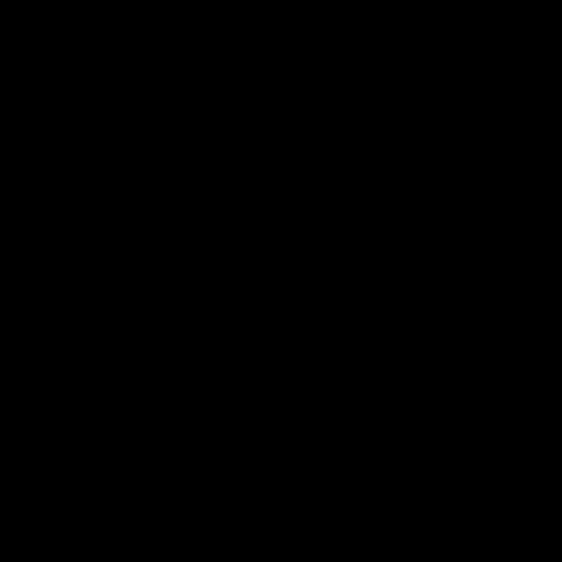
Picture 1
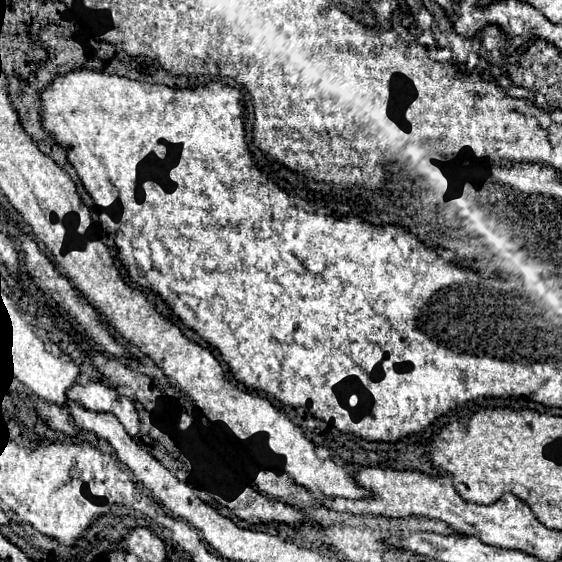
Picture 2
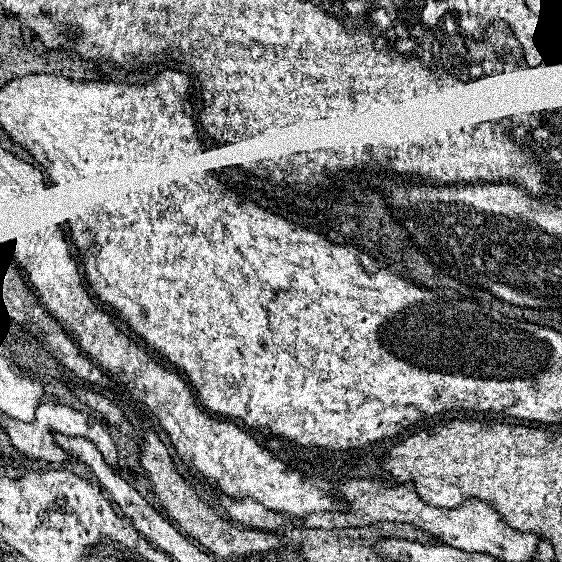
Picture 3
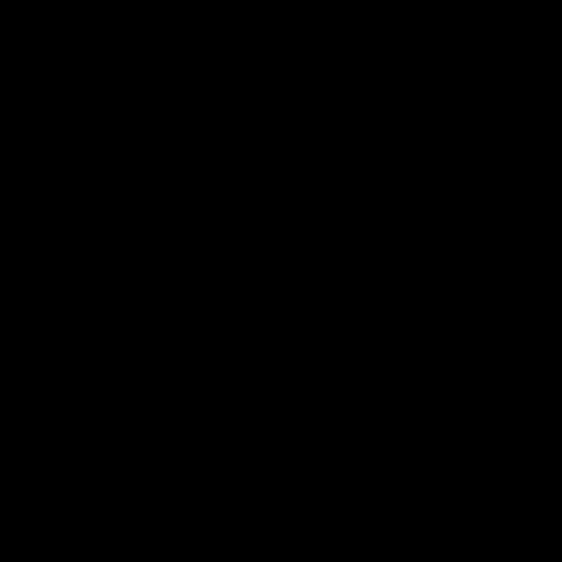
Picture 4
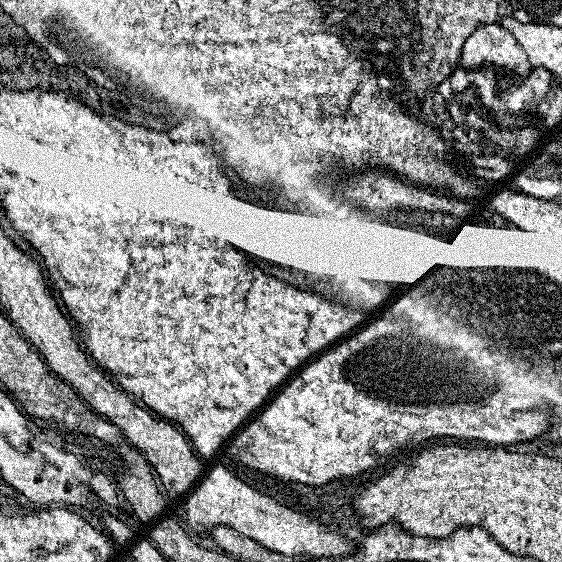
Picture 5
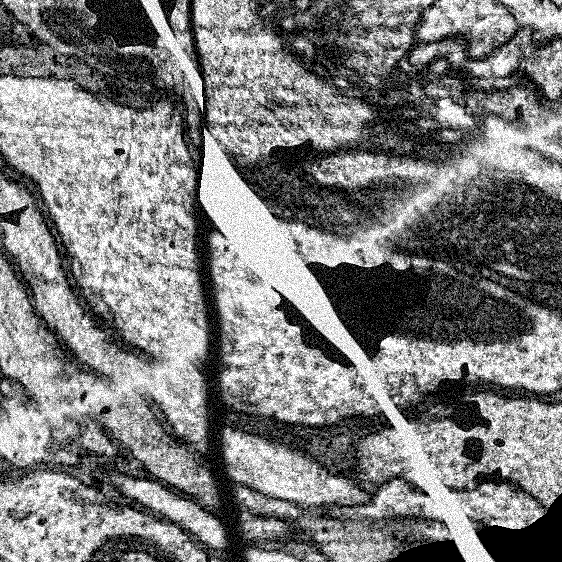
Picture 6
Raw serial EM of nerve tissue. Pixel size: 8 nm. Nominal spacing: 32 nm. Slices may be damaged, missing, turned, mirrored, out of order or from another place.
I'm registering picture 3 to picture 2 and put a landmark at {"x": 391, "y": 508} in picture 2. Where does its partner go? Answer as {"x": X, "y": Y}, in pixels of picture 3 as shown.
{"x": 354, "y": 514}

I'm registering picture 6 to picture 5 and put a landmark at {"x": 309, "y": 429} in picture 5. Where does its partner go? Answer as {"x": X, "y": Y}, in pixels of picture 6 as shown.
{"x": 319, "y": 370}

